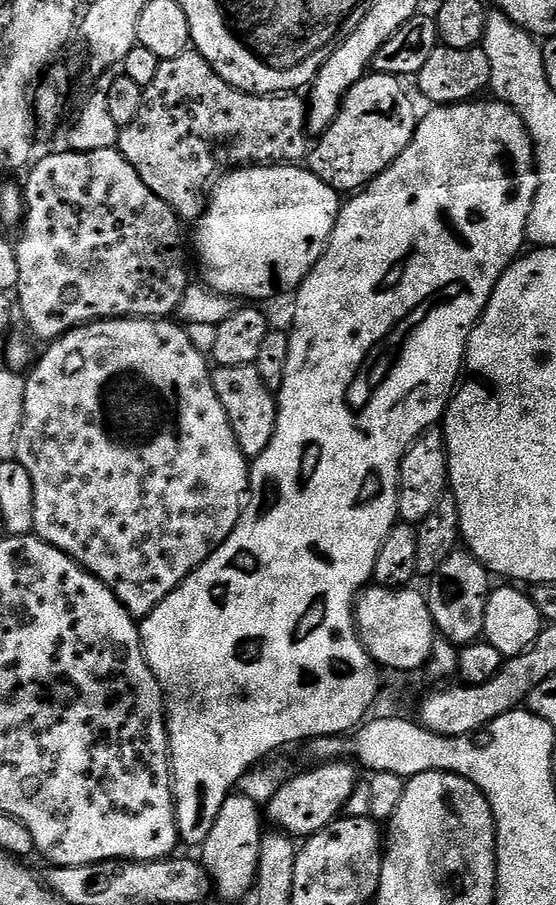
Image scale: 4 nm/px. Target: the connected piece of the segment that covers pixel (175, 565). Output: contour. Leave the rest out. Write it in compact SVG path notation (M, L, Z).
M121 318L119 320L98 320L94 324L86 324L83 328L75 328L73 332L67 332L65 336L51 341L44 352L44 357L35 363L35 366L26 376L26 398L24 399L24 413L22 414L22 426L16 443L16 460L22 466L26 466L30 474L30 482L34 482L34 532L40 539L62 550L70 559L81 564L94 578L98 578L111 592L122 602L122 606L134 618L149 616L162 601L170 595L183 580L196 568L201 568L213 552L223 544L224 540L236 528L240 521L240 514L246 504L246 493L250 488L250 460L238 446L238 438L234 438L234 430L230 426L230 418L226 418L226 410L222 410L222 402L218 402L218 394L214 394L212 385L212 373L209 361L205 353L194 350L194 342L190 342L187 331L179 323L171 324L168 318Z

